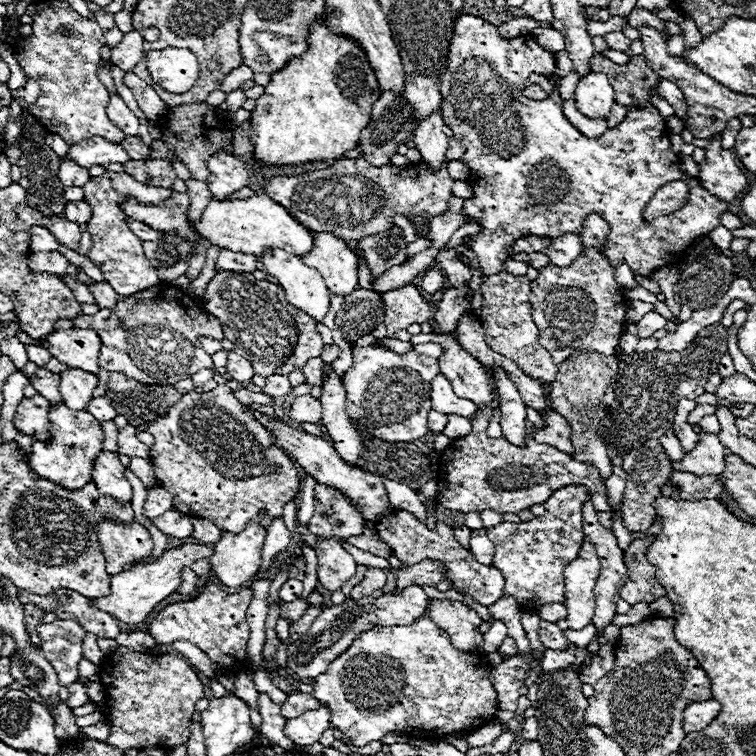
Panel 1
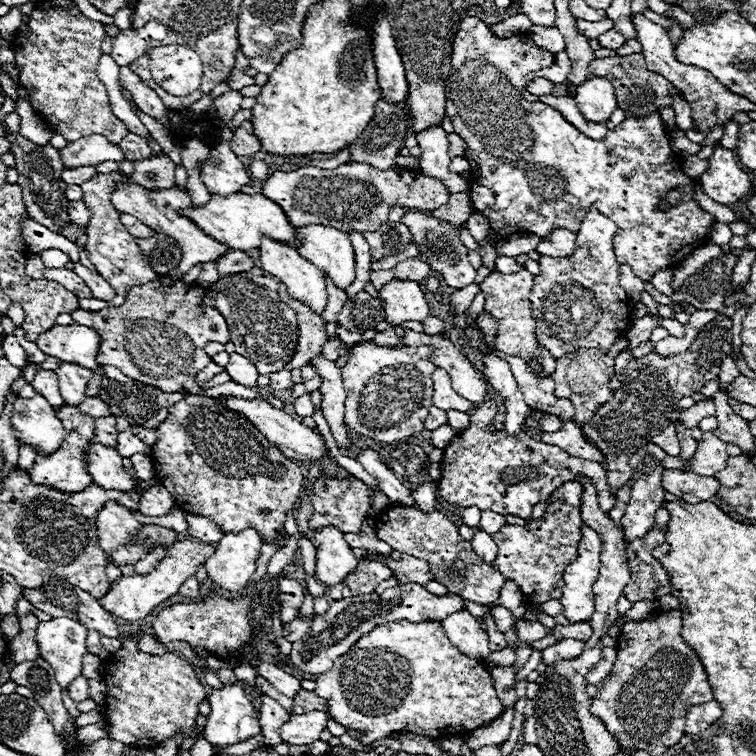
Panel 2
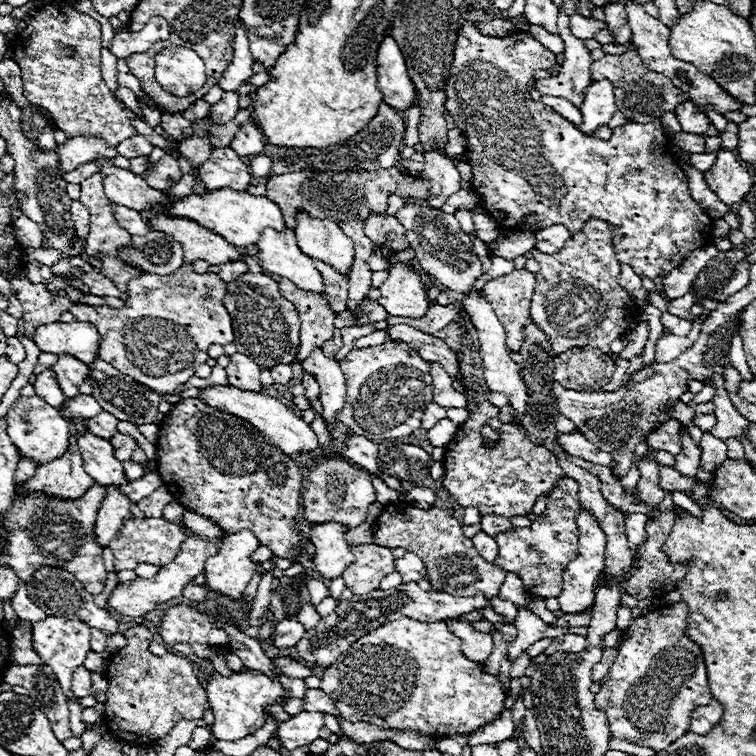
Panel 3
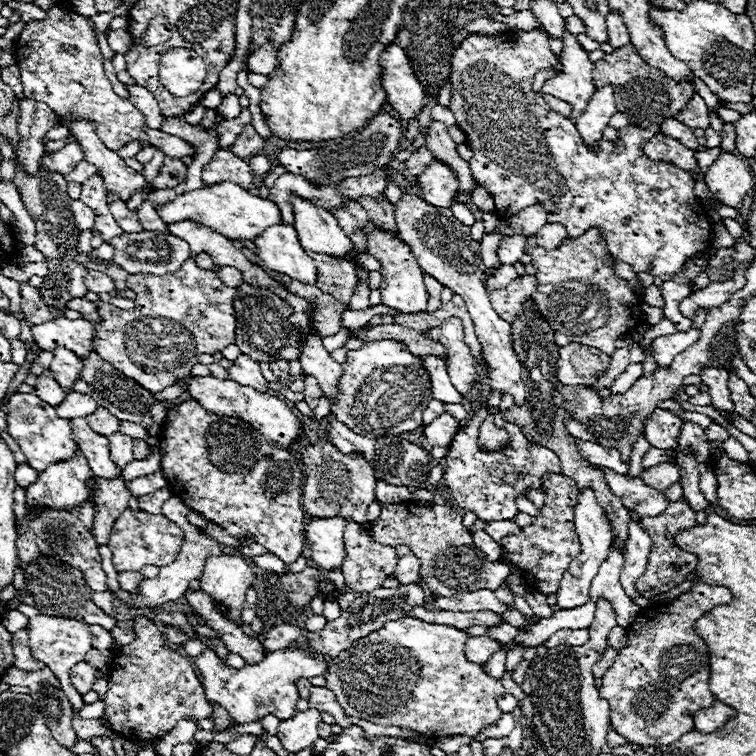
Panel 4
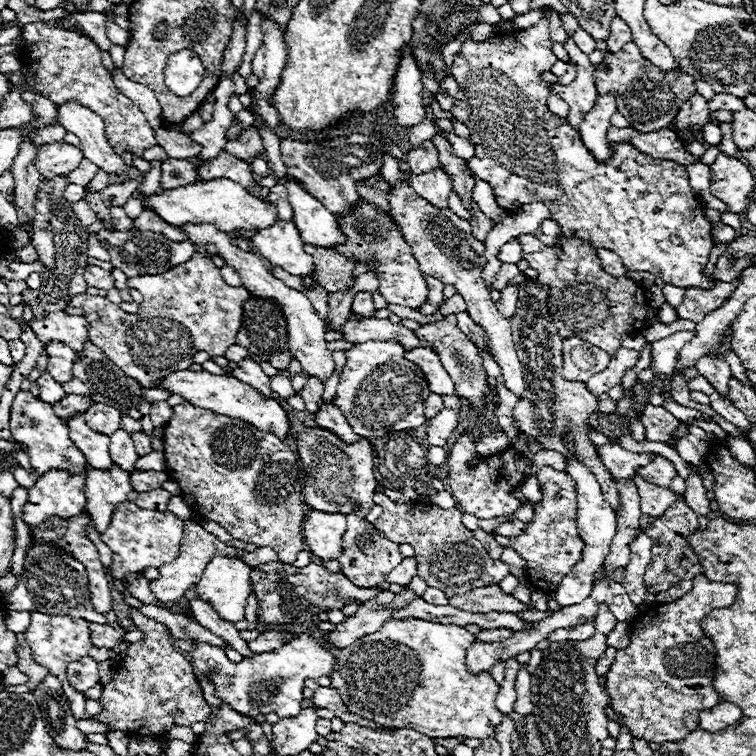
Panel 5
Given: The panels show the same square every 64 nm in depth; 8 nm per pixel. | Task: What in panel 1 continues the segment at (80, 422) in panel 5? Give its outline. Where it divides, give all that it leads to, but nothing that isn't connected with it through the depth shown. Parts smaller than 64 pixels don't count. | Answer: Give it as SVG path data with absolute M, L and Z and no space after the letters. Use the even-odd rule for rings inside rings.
M100 452L98 460L94 462L92 480L98 486L102 496L116 498L116 502L126 504L132 502L132 486L124 476L124 466L120 464L114 452Z

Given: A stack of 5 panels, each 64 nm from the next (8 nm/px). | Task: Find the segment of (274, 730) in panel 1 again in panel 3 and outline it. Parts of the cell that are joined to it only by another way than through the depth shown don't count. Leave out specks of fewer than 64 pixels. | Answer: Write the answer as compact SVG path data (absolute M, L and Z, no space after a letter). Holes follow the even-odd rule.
M268 704L268 706L266 706L266 712L268 712L268 716L270 716L270 718L274 718L274 720L276 720L276 724L278 724L278 726L290 718L290 716L284 712L284 708L282 708L280 704Z

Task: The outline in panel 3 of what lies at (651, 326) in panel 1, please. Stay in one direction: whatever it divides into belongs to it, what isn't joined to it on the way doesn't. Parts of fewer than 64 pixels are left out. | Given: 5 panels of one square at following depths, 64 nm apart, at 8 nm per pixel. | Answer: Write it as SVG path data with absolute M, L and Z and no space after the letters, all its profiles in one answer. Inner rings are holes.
M640 318L640 322L634 326L634 330L630 330L626 334L626 340L628 340L628 346L614 356L616 358L632 358L634 354L640 354L644 350L644 344L648 340L648 322L644 318Z

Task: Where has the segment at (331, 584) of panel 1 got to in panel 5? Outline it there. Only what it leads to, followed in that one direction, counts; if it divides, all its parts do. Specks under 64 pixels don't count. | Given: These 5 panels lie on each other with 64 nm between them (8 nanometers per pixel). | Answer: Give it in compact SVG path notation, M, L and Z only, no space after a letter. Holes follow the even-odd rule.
M310 510L304 520L304 540L310 552L320 560L338 560L342 556L342 534L346 530L344 514L324 514Z

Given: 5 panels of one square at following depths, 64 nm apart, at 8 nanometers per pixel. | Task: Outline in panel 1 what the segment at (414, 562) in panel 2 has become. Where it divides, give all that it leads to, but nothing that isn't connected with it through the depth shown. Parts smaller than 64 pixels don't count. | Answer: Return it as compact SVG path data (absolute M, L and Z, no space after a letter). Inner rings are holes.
M342 541L342 546L345 550L353 555L354 560L358 565L364 565L366 567L378 567L378 568L388 568L388 560L386 558L380 558L378 556L374 556L369 552L364 552L352 546L346 541ZM422 560L414 566L406 566L404 570L392 568L392 572L396 574L396 592L404 590L410 584L412 586L436 586L446 576L444 564L436 560Z

